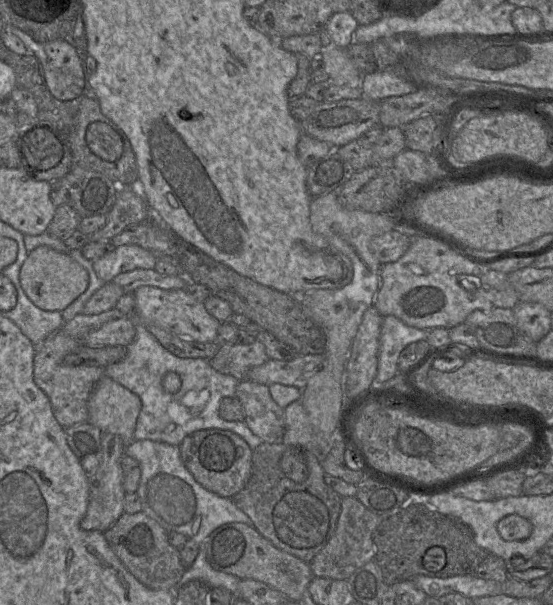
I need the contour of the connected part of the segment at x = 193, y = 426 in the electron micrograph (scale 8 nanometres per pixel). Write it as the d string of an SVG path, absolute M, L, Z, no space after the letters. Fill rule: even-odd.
M136 321L135 329L136 336L126 347L125 357L104 368L104 375L140 398L141 411L134 431L135 440L152 440L179 446L186 436L198 430L222 429L239 435L252 450L264 442L252 433L244 421L227 421L219 416L221 400L235 397L239 380L219 373L207 359L173 355L142 323ZM168 372L177 373L181 379L181 387L175 393L166 392L162 386L162 379Z

